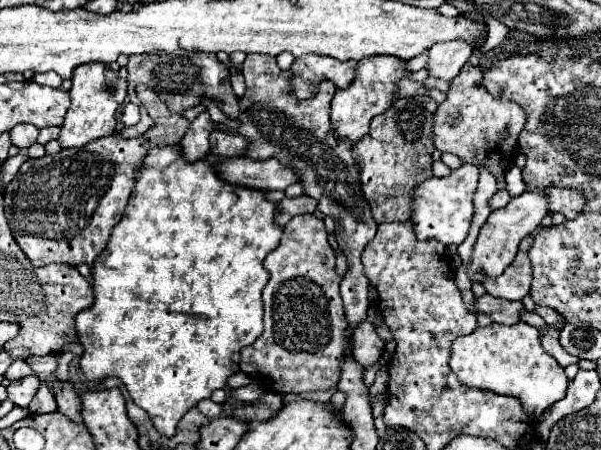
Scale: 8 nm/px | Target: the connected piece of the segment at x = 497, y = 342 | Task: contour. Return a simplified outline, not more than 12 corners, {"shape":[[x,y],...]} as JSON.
{"shape":[[524,321],[452,341],[472,389],[512,395],[532,417],[566,395],[566,373]]}

